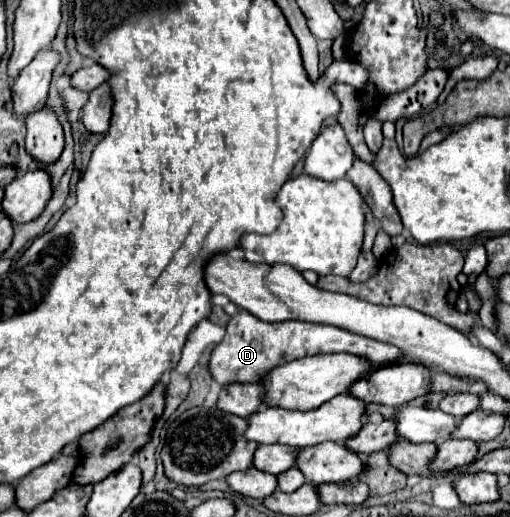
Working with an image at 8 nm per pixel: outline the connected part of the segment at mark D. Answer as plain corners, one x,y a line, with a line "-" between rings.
246,310
236,312
228,326
226,326
226,336
222,342
214,348
212,358
210,358
210,374
218,384
232,384
232,382
260,382
266,370
272,370
276,366
282,366
286,362
304,358
304,356
314,356
314,354
336,354
336,352
346,352
354,354
360,358
366,358
372,364
388,364
388,362
398,362
402,360
402,352
386,342
378,342
372,338
362,338
358,334
340,330
336,326
328,324
312,324
312,322
264,322

